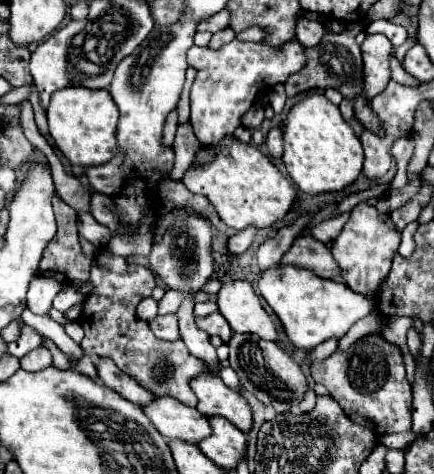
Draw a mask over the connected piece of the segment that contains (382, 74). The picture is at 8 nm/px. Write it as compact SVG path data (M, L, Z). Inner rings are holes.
M366 34L366 40L362 44L366 98L378 96L390 82L390 54L392 52L394 52L394 46L384 34Z

